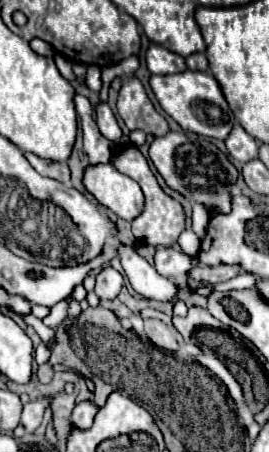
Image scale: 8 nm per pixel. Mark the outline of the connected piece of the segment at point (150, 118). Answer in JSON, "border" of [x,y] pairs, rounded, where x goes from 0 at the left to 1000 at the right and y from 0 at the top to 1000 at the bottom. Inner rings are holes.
{"border":[[[502,170],[457,179],[435,215],[435,246],[487,290],[524,285],[569,303],[606,303],[628,294],[613,259],[576,246],[532,188]]]}

